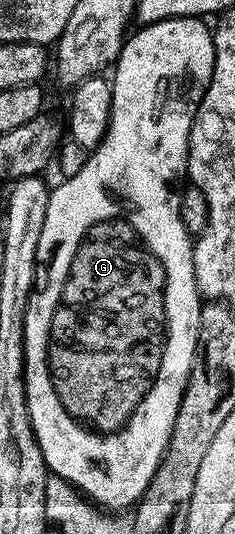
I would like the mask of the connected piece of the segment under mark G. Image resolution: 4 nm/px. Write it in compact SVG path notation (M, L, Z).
M167 18L155 22L153 26L141 25L140 31L125 41L114 63L116 75L110 78L112 111L108 130L103 140L89 153L86 164L82 164L82 172L78 172L78 176L63 179L59 183L61 186L51 187L46 204L46 224L42 224L42 237L38 239L36 287L26 308L24 325L24 384L30 424L49 471L108 512L124 512L127 506L128 509L135 507L147 492L150 480L154 480L154 472L158 472L158 464L170 444L174 420L178 416L178 408L182 404L182 396L196 359L202 295L196 287L194 276L194 242L186 224L182 224L180 215L180 195L188 173L190 128L194 124L202 96L206 96L216 59L213 31L206 23L199 18Z

